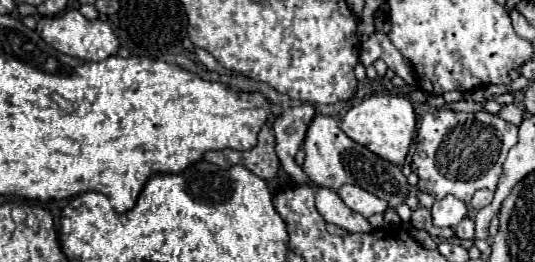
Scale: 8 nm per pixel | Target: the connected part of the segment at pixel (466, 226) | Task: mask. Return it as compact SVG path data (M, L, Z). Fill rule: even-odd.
M465 217L465 219L463 219L459 225L457 225L455 235L457 235L459 239L473 239L473 229L475 229L473 221L471 221L469 217Z

